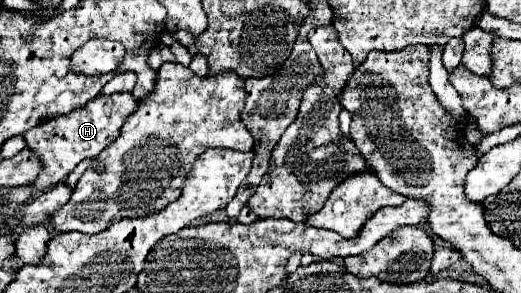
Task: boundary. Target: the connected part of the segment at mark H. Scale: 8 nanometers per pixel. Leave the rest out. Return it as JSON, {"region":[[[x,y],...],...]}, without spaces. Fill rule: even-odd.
{"region":[[[130,92],[98,95],[84,108],[78,108],[78,110],[74,110],[66,116],[54,118],[54,120],[46,120],[46,122],[38,124],[36,128],[24,132],[22,136],[24,136],[26,144],[44,162],[44,170],[36,178],[34,186],[38,190],[46,190],[58,182],[64,182],[66,176],[76,168],[78,162],[82,162],[86,158],[96,158],[102,152],[102,148],[106,148],[110,142],[114,142],[118,138],[118,132],[126,120],[126,116],[130,116],[130,112],[134,108],[136,108],[136,100]]]}

